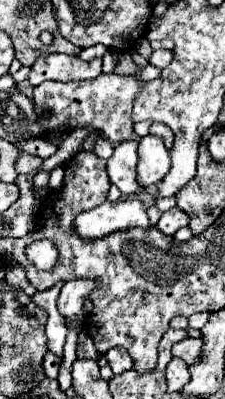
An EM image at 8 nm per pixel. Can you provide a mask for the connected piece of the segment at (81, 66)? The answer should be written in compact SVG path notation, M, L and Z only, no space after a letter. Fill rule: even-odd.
M42 55L34 61L28 81L32 85L40 85L44 81L82 81L82 79L94 79L100 75L102 61L92 59L92 61L82 61L80 57L74 55Z

